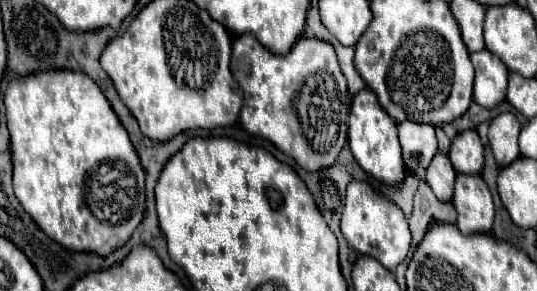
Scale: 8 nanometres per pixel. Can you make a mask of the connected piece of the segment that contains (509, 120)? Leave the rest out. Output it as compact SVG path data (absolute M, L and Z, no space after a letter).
M501 113L491 121L489 143L501 167L511 165L519 157L519 145L517 145L519 133L521 133L521 123L513 113Z

